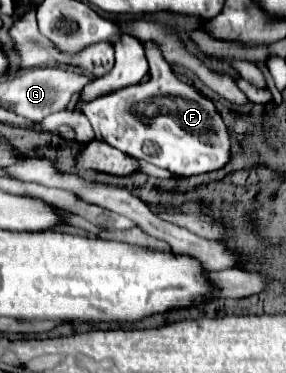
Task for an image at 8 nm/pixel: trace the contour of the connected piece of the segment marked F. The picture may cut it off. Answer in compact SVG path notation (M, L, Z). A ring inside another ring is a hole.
M146 42L143 46L150 63L150 79L146 83L98 97L94 101L94 109L84 111L94 127L96 139L102 139L136 159L168 169L180 177L224 169L232 157L232 141L222 115L208 97L200 95L192 85L174 75L154 42ZM152 99L154 117L144 117L144 113L140 113L140 105L148 105Z

